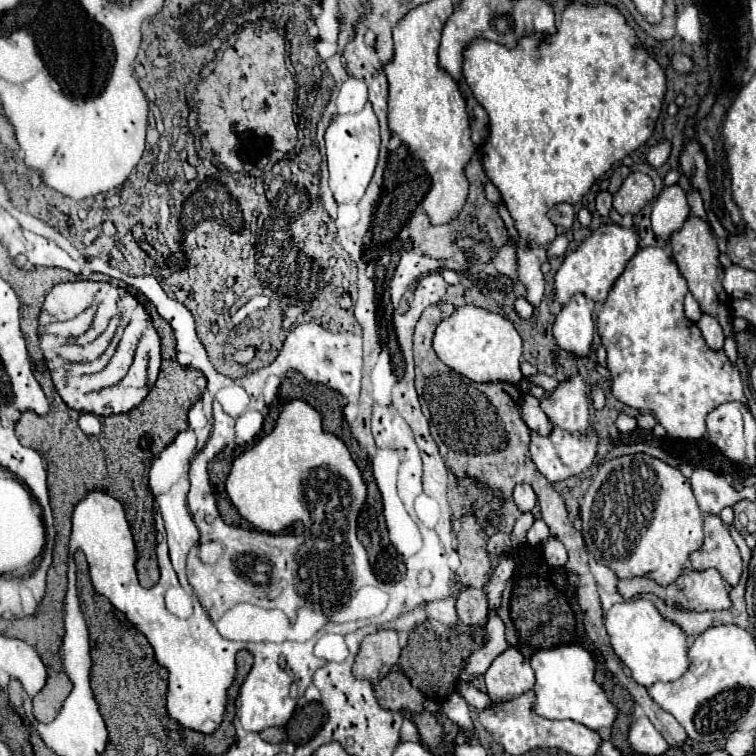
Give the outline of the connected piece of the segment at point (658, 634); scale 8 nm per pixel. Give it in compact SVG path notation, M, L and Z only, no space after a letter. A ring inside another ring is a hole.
M629 599L613 605L605 613L605 629L613 653L627 669L631 669L633 681L643 687L651 687L657 681L675 681L689 667L685 633L671 621L663 619L657 607L647 599Z

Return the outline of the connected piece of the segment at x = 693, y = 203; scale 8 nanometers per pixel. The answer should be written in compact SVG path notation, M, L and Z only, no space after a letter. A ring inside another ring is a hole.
M693 189L689 195L687 195L687 201L689 201L689 207L691 207L691 213L695 217L701 217L703 221L707 221L707 213L703 209L703 201L701 201L701 195L697 193L697 189Z

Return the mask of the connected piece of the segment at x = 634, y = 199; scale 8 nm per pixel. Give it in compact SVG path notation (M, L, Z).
M632 172L621 185L621 189L613 195L613 209L619 215L637 215L645 205L655 199L654 183L651 178L641 172Z

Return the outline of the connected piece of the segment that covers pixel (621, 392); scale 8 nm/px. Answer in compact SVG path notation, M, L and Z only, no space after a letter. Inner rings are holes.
M643 247L625 265L625 271L609 289L609 297L597 315L597 327L607 349L607 365L613 375L613 395L633 409L653 411L655 419L671 437L693 441L705 435L705 417L717 405L737 401L749 407L749 403L743 393L739 369L731 365L723 351L711 351L705 345L699 327L685 317L685 293L685 279L681 277L673 259L661 247Z

